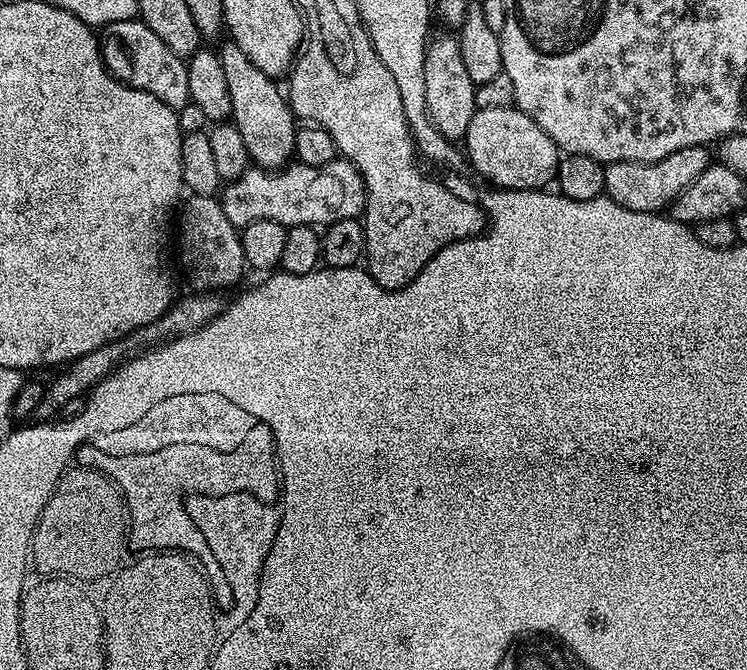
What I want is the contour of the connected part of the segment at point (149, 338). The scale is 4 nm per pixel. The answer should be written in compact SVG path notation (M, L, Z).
M197 292L189 295L181 295L173 303L172 307L168 309L168 312L162 314L162 318L158 318L150 326L140 328L137 332L132 332L129 336L125 336L123 340L115 340L98 350L94 350L90 354L80 356L77 360L73 360L71 364L67 365L61 371L64 373L52 385L49 383L45 387L44 393L42 394L42 402L38 402L34 413L35 419L40 422L48 422L53 418L59 417L62 406L66 406L66 402L70 402L70 398L87 397L88 393L97 384L101 384L115 368L120 367L125 360L137 355L145 346L155 346L177 336L185 336L187 332L198 330L204 324L209 324L215 316L220 315L222 303L220 304L219 298L221 297L217 293Z

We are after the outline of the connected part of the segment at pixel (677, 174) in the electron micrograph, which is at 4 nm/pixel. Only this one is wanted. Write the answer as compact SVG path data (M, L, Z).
M686 146L686 150L674 150L674 154L666 154L666 158L653 164L614 162L604 169L604 195L618 202L618 206L626 206L626 210L663 213L684 193L686 186L690 186L690 182L694 182L694 178L713 163L713 153L711 156L708 152L711 151L705 146Z

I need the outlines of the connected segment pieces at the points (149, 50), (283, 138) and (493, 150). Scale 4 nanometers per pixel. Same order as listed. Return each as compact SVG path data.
M133 18L107 25L103 32L105 41L107 41L106 39L121 40L124 43L124 52L128 55L124 68L128 74L123 76L123 83L129 84L131 88L146 90L146 94L154 94L154 98L158 98L158 102L166 102L166 106L177 110L190 103L190 78L185 57L174 54L174 50L170 50L170 46L166 46L166 42L162 42L162 38L158 38L158 34L154 34L154 30L150 30L150 26L146 26L139 18Z
M225 42L218 48L218 55L222 71L226 74L226 86L230 90L230 120L246 142L249 161L257 168L279 170L285 167L294 156L298 124L281 85L279 88L273 77L262 74L262 70L258 70L258 66L254 66L254 62L250 62L250 58L246 58L236 44Z
M513 106L510 108L477 108L474 118L462 141L466 149L466 160L480 176L485 176L489 185L514 190L544 190L556 179L556 167L559 166L562 153L556 144L525 112Z

